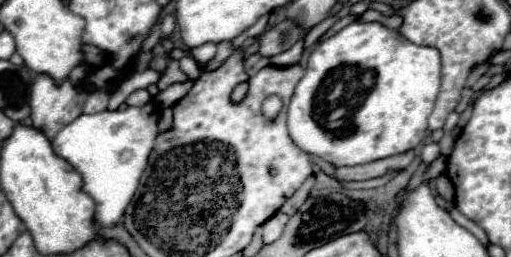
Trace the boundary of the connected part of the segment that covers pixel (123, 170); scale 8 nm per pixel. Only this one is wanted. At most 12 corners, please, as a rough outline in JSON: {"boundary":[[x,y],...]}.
{"boundary":[[159,109],[79,115],[53,151],[83,177],[95,221],[123,223]]}

